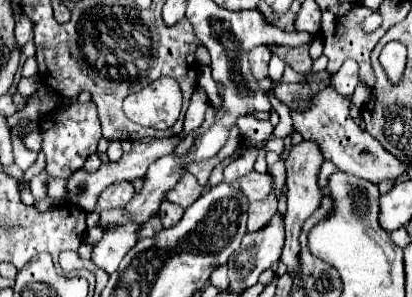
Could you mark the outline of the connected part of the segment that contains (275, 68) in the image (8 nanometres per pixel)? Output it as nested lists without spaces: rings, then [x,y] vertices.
[[[273,53],[273,55],[271,55],[271,61],[269,61],[269,77],[271,77],[273,81],[279,81],[281,75],[283,75],[283,69],[285,69],[285,63]]]

